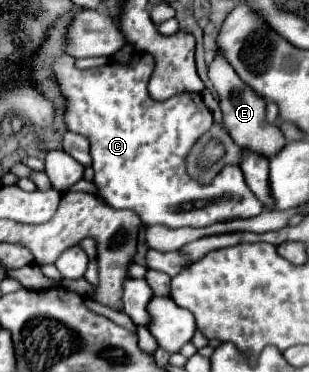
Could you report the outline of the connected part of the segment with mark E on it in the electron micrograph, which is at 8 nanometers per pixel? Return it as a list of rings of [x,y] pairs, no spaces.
[[[216,55],[216,59],[210,65],[208,77],[220,97],[220,109],[224,113],[224,125],[230,131],[236,145],[242,149],[248,149],[252,153],[258,153],[262,157],[272,157],[280,147],[284,147],[286,139],[280,133],[280,129],[266,121],[266,101],[260,99],[248,85],[242,83],[242,79],[236,75],[236,71],[228,65],[228,61],[222,55]]]

